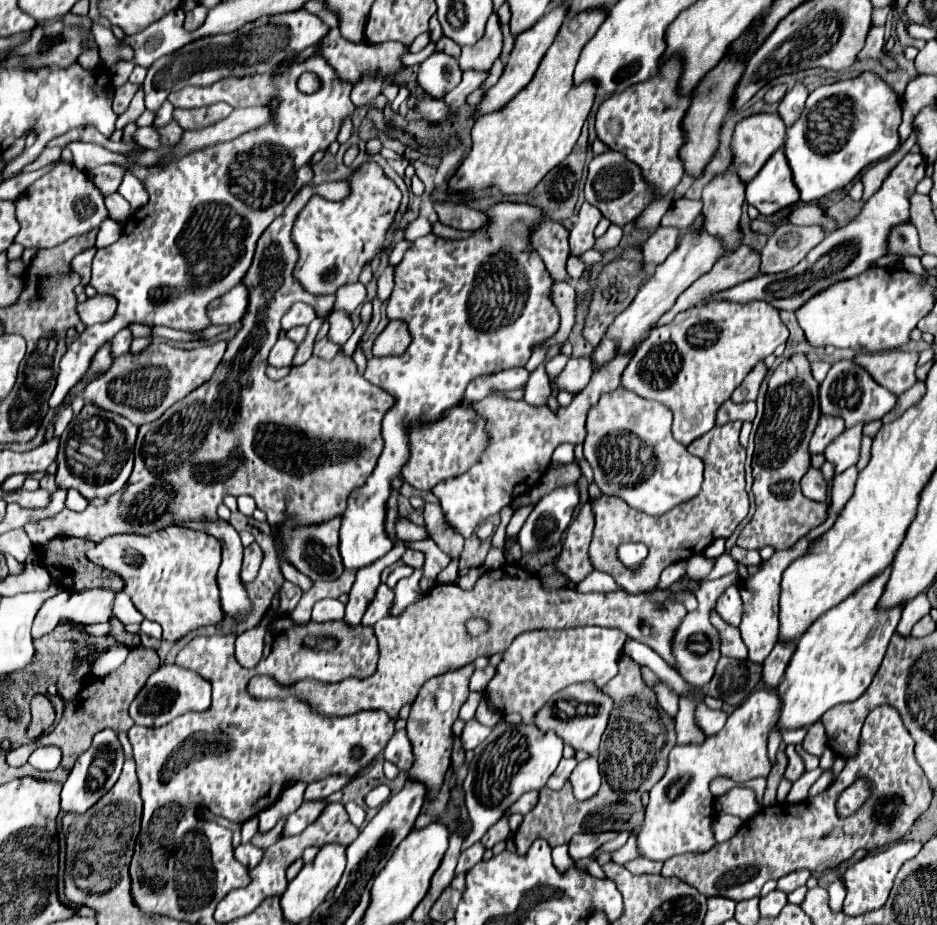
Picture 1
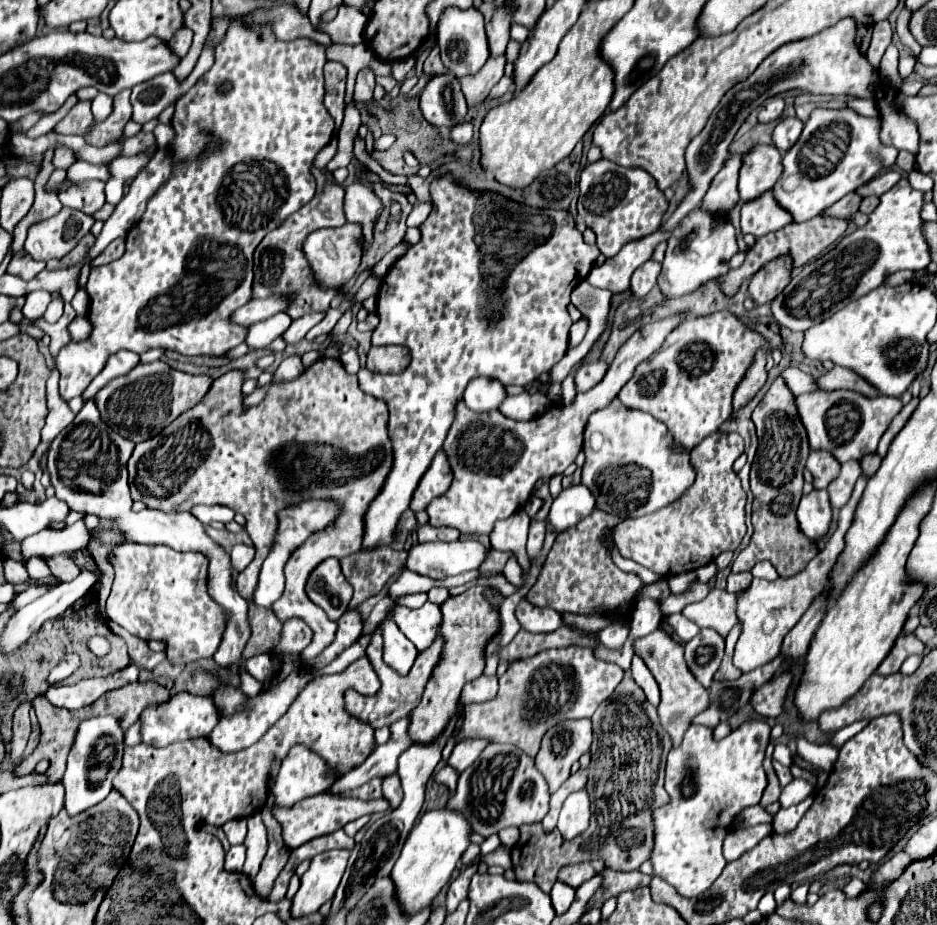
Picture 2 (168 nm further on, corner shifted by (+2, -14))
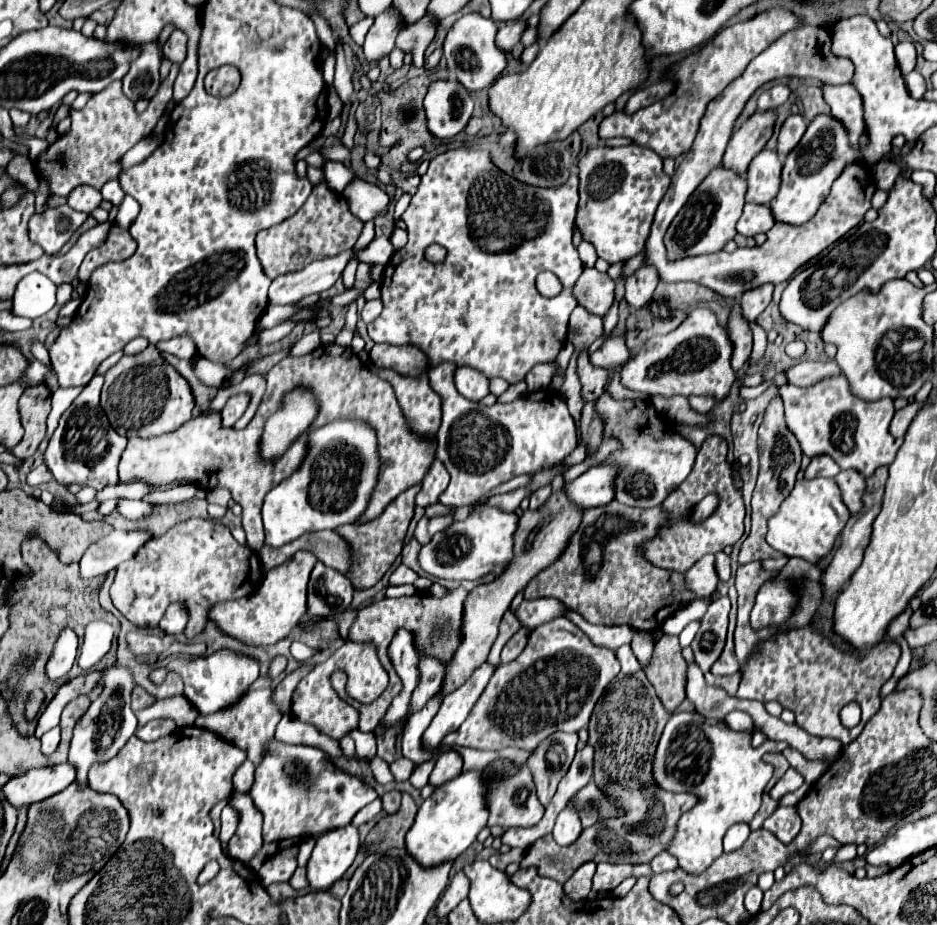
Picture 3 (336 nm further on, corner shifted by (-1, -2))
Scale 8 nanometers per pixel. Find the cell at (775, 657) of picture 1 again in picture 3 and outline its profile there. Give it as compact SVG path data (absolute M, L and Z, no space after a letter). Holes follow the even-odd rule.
M887 466L875 470L875 474L871 478L867 478L867 490L865 490L865 496L863 496L865 506L863 506L863 510L859 514L855 514L855 516L849 518L849 522L843 528L843 534L841 534L841 546L835 550L833 562L829 564L829 568L823 574L823 594L825 596L837 594L851 580L851 574L859 568L859 564L863 560L863 552L865 552L865 548L869 544L869 538L871 538L871 524L877 518L877 514L881 512L885 482L887 482Z

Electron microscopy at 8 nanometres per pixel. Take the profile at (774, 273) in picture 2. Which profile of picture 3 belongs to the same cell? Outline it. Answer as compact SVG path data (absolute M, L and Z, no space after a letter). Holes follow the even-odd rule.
M765 284L761 288L749 290L741 296L741 316L753 324L757 320L757 316L767 308L767 304L771 302L771 294L773 294L773 286Z

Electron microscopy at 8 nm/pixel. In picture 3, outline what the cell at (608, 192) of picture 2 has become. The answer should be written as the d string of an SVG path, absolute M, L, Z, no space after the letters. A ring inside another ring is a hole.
M637 144L623 148L597 146L579 160L579 180L581 200L575 228L581 232L581 238L591 242L597 256L609 264L625 262L643 252L655 210L671 182L663 172L663 160Z

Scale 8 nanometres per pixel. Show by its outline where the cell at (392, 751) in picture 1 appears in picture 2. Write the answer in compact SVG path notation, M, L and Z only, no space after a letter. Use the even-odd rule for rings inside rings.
M390 774L390 776L382 778L382 792L384 792L384 798L390 800L392 808L396 808L402 802L402 790L400 790L398 774Z

